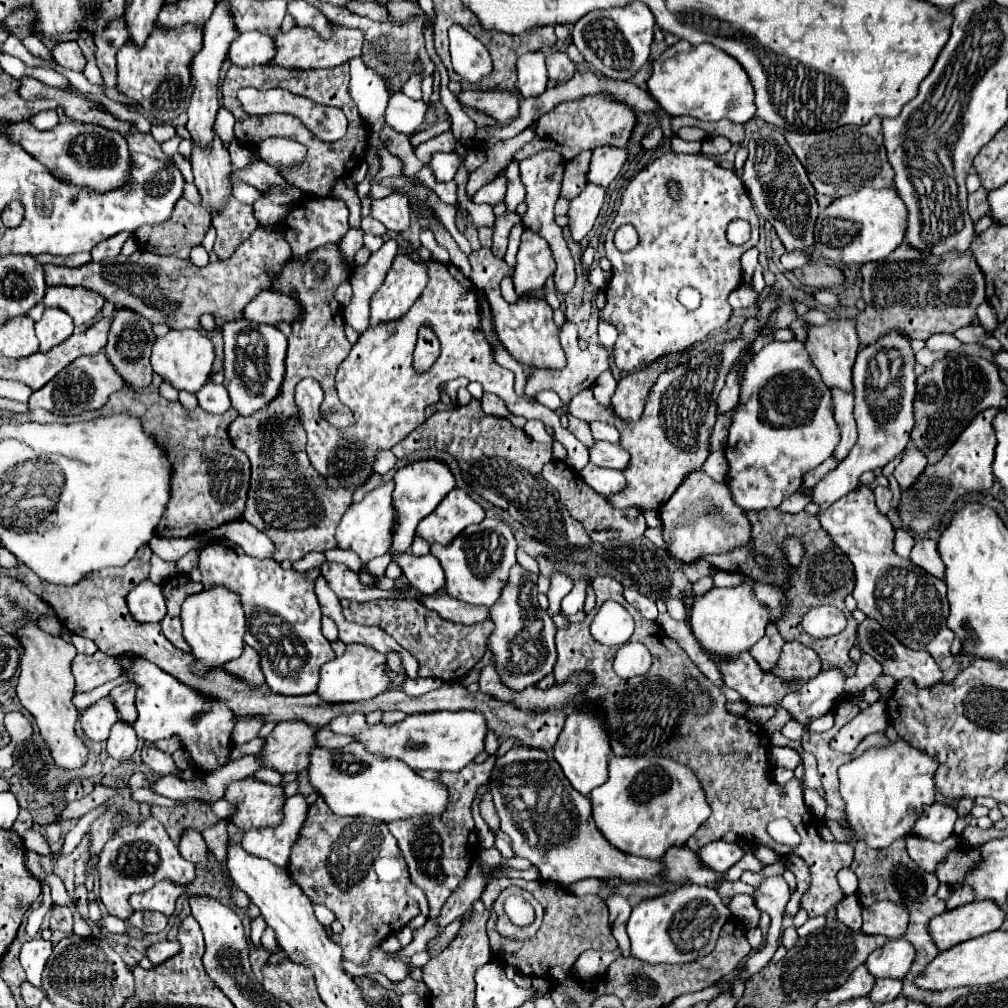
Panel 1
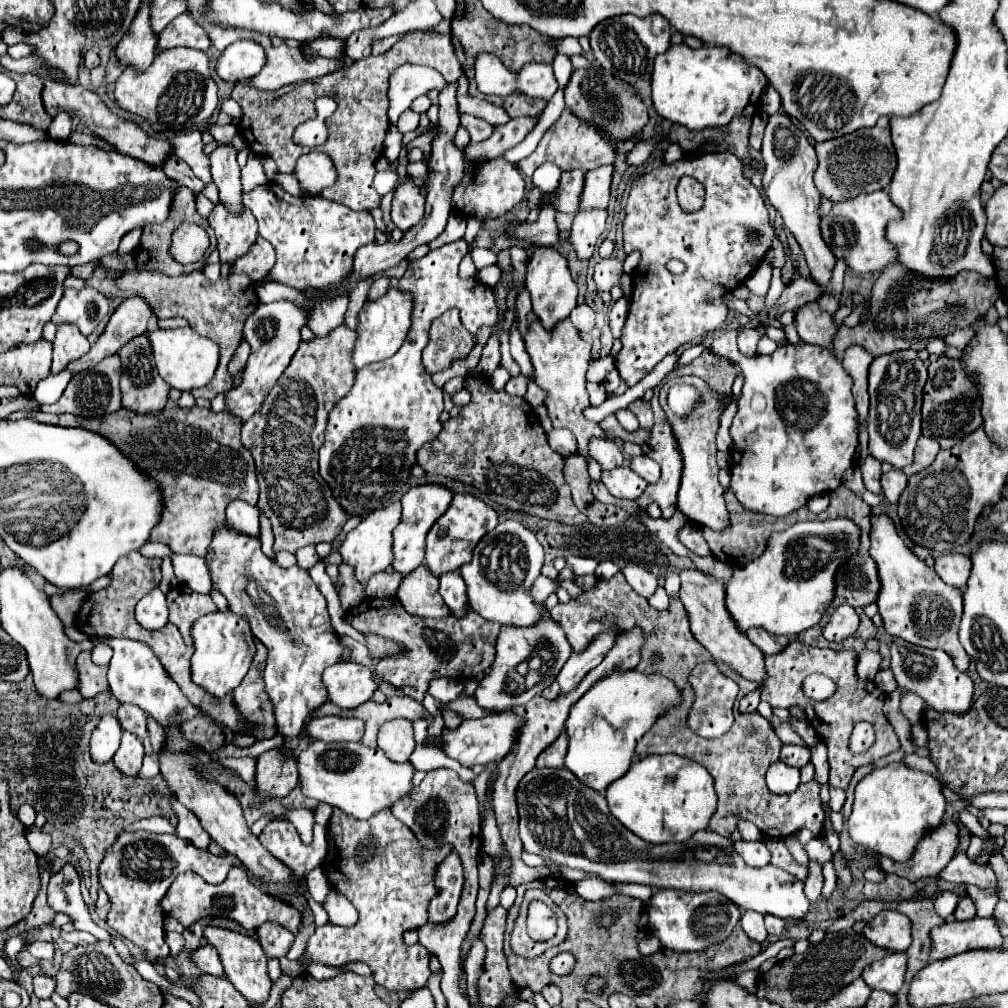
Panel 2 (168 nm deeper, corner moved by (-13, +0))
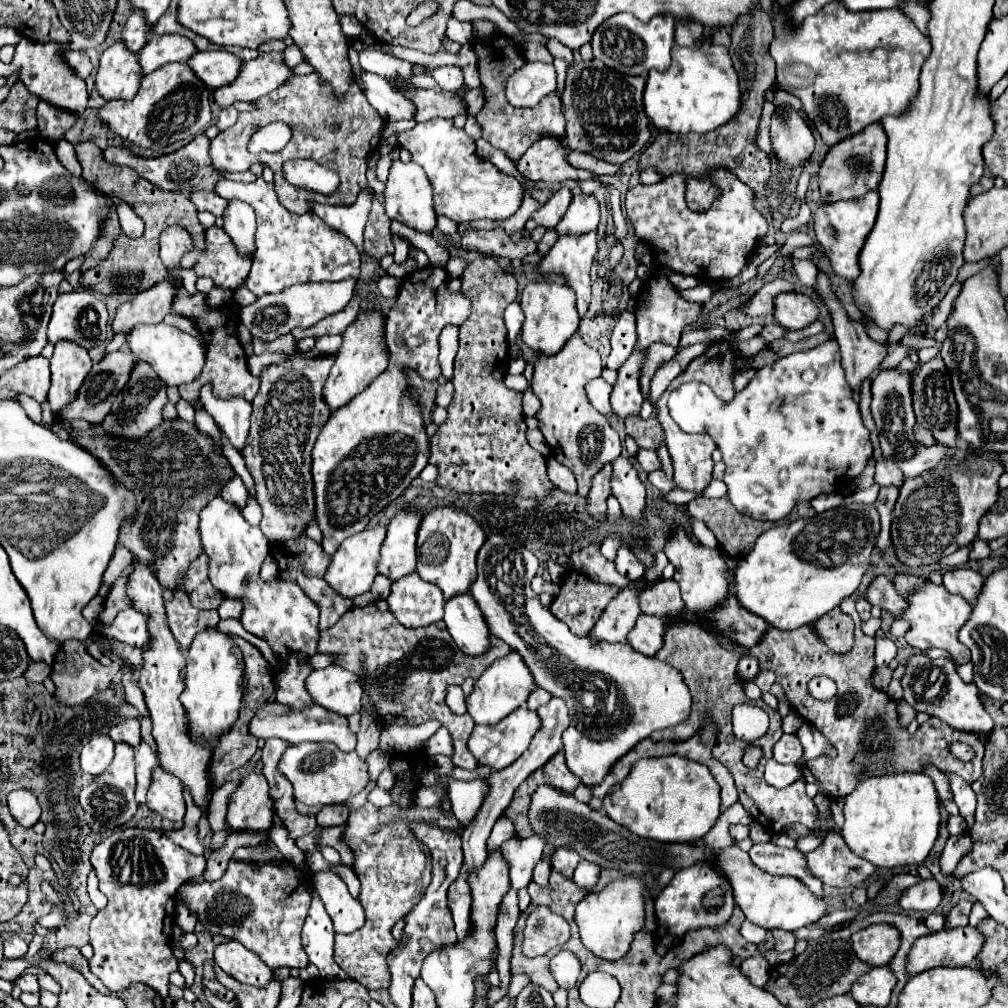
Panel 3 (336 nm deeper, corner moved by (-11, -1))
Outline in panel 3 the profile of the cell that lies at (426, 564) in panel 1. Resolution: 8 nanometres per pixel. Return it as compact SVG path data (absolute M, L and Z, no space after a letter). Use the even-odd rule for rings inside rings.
M470 594L446 602L444 622L456 646L466 656L482 656L490 650L488 624Z

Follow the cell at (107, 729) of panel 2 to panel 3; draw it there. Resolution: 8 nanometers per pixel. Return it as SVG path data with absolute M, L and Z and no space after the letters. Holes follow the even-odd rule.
M94 736L82 748L82 754L80 754L82 772L98 776L108 768L112 758L114 758L114 742L110 740L110 736Z

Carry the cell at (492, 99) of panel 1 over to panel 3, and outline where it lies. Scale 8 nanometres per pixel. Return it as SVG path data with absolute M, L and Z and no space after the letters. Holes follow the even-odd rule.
M428 74L422 76L412 76L408 80L408 86L400 86L398 82L392 84L408 102L414 104L414 120L416 122L426 122L430 118L454 118L456 114L466 114L466 106L462 98L456 98L456 92L442 92L436 84L434 78Z

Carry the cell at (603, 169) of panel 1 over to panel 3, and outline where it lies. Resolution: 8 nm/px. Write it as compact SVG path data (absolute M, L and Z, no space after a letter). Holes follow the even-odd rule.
M580 194L572 198L568 212L556 224L554 230L558 236L564 236L564 234L582 236L586 232L596 230L598 222L600 222L600 208L594 194Z

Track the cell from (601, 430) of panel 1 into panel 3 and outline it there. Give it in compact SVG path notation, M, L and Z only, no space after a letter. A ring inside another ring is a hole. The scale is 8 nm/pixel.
M640 450L636 460L640 462L640 466L646 470L646 472L654 472L654 470L660 470L662 464L660 464L660 458L656 452L646 452L646 450Z

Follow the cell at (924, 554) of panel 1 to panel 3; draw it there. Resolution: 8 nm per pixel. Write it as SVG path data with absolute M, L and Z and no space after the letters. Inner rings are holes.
M970 568L946 570L944 572L944 582L946 582L948 592L962 596L970 604L974 604L974 600L980 596L982 586L984 586L984 578Z

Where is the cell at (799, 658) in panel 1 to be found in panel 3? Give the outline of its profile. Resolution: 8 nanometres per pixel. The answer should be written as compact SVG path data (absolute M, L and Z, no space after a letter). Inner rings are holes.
M852 598L842 600L840 604L844 614L852 617L854 630L854 646L846 654L836 654L830 650L814 632L812 626L798 628L794 632L782 632L778 628L768 626L762 640L750 650L760 660L760 670L774 670L778 674L778 682L786 690L786 698L792 708L810 724L814 724L838 750L836 758L816 758L804 766L806 782L818 786L820 794L826 798L844 798L858 784L858 776L868 772L870 776L898 774L898 772L922 772L924 766L932 764L940 772L950 772L962 776L968 784L976 782L982 776L982 758L984 758L984 742L976 736L966 736L964 732L954 732L948 724L942 724L938 718L930 718L926 724L914 734L908 734L904 726L898 722L896 700L892 700L886 692L876 690L872 686L874 674L874 638L866 636L861 630L861 618ZM814 676L826 676L836 682L836 696L830 700L816 700L808 692L808 682ZM952 742L964 742L976 750L976 758L972 762L960 762L950 754Z

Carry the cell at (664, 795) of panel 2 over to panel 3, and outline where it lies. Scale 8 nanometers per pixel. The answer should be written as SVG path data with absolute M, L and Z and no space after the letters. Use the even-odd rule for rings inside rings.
M642 758L630 774L604 798L608 816L630 832L658 842L696 842L720 816L720 786L708 766L682 758Z

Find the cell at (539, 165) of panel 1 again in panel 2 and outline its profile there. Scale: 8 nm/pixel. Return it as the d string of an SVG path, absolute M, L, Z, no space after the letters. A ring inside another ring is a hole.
M544 203L540 207L538 219L532 223L522 223L520 227L516 227L512 235L522 237L526 245L550 245L550 247L558 245L562 239L554 215L556 215L556 207Z

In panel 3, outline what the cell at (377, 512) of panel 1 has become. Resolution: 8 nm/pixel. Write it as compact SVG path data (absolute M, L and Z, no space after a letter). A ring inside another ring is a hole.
M374 526L374 528L362 530L354 536L350 536L350 538L346 538L340 544L340 548L336 550L336 554L332 556L330 566L324 574L324 580L328 582L328 586L334 588L334 592L344 596L344 598L356 598L356 596L368 592L370 586L372 586L372 580L376 578L374 564L378 562L380 546L382 546L384 538L386 538L386 528L384 526Z

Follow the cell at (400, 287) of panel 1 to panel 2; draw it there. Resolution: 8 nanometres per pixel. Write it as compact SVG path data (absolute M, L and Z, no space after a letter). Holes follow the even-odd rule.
M392 287L378 301L366 303L358 315L358 321L360 321L360 325L356 329L358 341L356 341L356 349L352 353L352 359L354 359L352 363L356 369L366 367L368 363L388 359L402 347L402 343L408 335L410 323L412 323L412 295L408 291L400 291L400 289Z

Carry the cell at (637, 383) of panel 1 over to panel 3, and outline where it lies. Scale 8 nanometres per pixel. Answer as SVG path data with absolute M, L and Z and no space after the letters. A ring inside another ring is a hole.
M630 416L630 420L626 420L626 434L644 450L658 450L664 444L662 426L654 418L642 420L640 416Z

